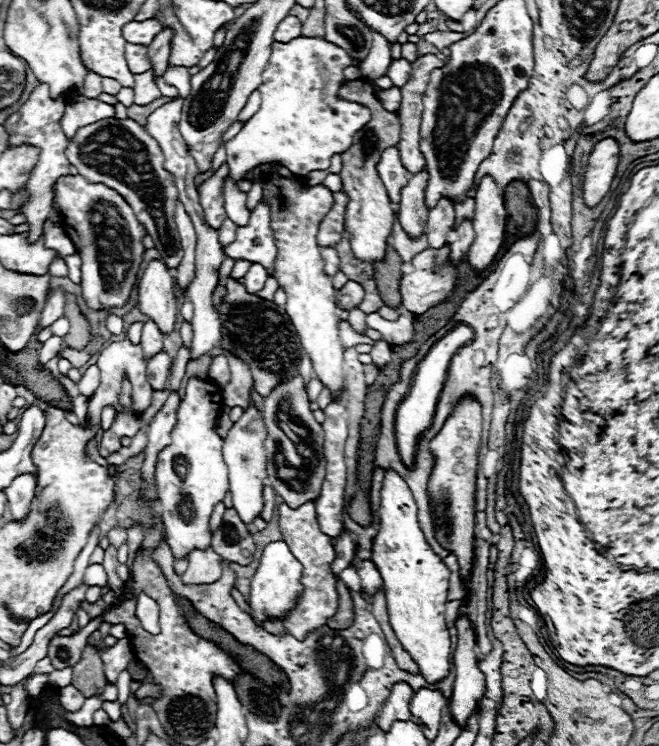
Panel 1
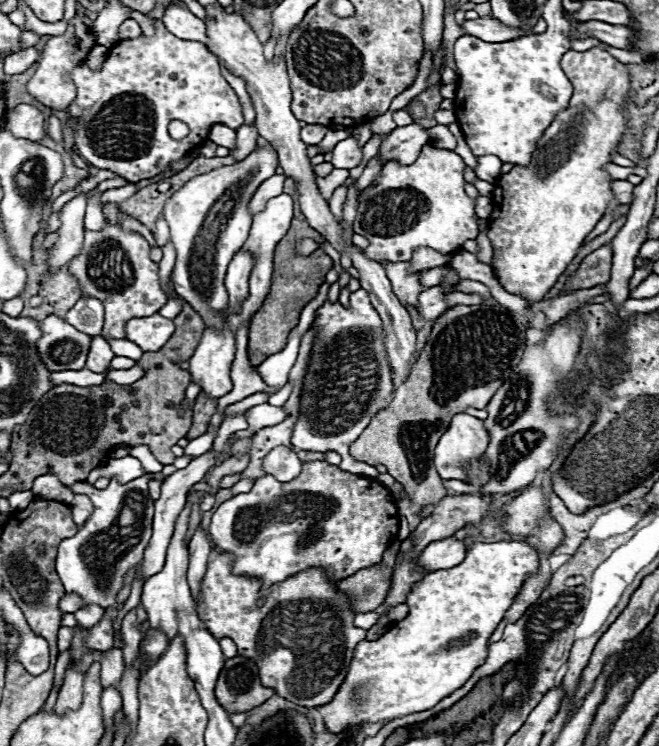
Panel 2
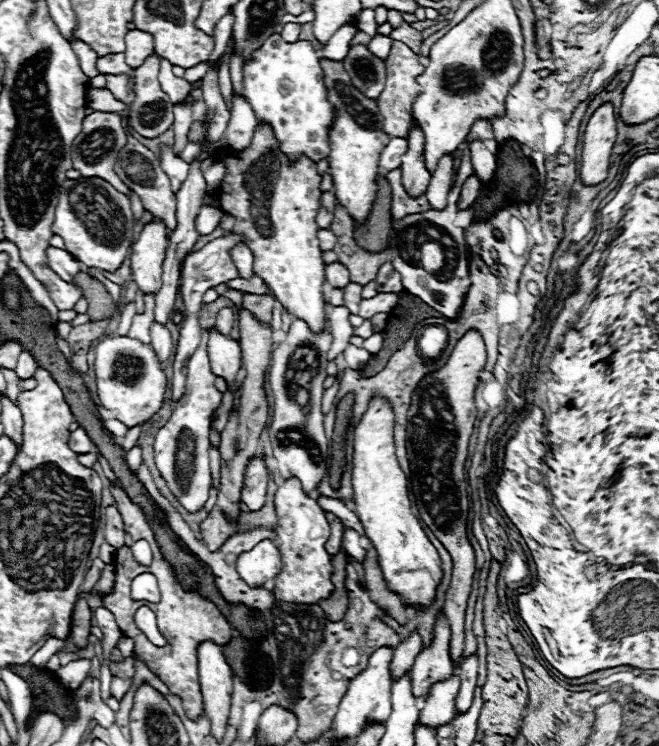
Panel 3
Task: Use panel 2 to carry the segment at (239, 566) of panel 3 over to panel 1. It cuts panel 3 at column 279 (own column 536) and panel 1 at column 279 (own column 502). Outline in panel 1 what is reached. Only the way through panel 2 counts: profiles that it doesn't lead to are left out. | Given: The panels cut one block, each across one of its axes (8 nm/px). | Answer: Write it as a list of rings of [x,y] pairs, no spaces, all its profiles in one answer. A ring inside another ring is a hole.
[[[270,542],[264,546],[260,564],[256,568],[256,574],[250,582],[250,608],[256,622],[264,622],[266,618],[280,618],[286,614],[292,604],[296,602],[296,596],[300,594],[300,576],[302,576],[302,564],[292,556],[290,548],[280,542]]]

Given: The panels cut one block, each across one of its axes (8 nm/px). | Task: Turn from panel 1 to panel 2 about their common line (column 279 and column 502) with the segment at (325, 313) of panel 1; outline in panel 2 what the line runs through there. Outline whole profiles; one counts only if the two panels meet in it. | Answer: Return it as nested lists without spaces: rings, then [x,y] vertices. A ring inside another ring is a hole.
[[[600,44],[598,48],[590,48],[586,52],[568,50],[562,58],[562,70],[572,82],[574,94],[568,106],[560,110],[544,130],[536,150],[532,152],[530,164],[514,166],[508,174],[502,174],[496,180],[496,190],[492,196],[494,210],[488,218],[488,238],[494,248],[500,248],[500,254],[494,260],[498,280],[506,292],[524,296],[530,304],[544,298],[550,286],[572,262],[584,238],[594,230],[610,206],[614,198],[610,186],[614,180],[608,176],[606,164],[610,164],[612,156],[618,154],[616,148],[626,132],[626,94],[630,90],[630,74],[626,64],[612,58],[604,50],[604,44]]]

